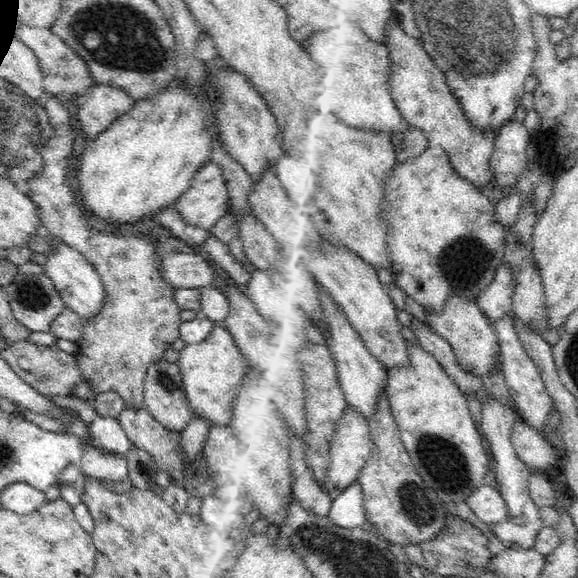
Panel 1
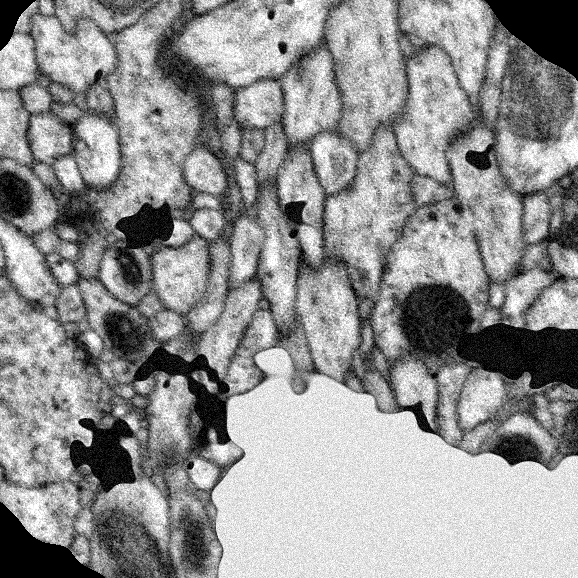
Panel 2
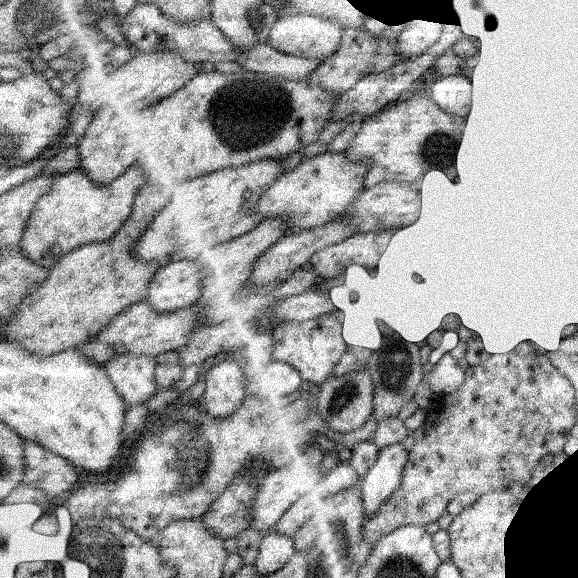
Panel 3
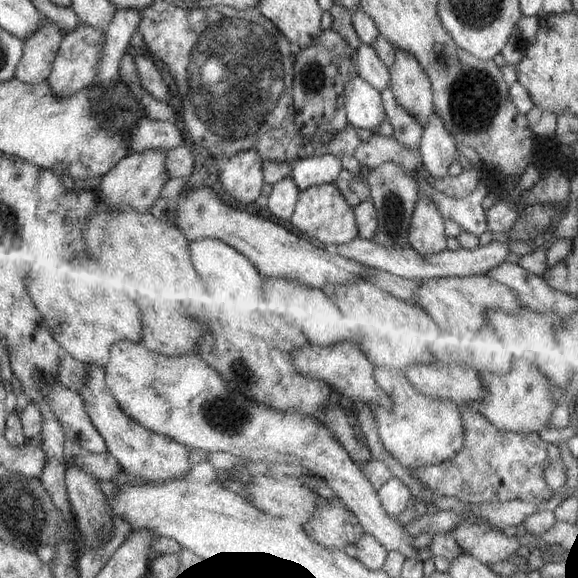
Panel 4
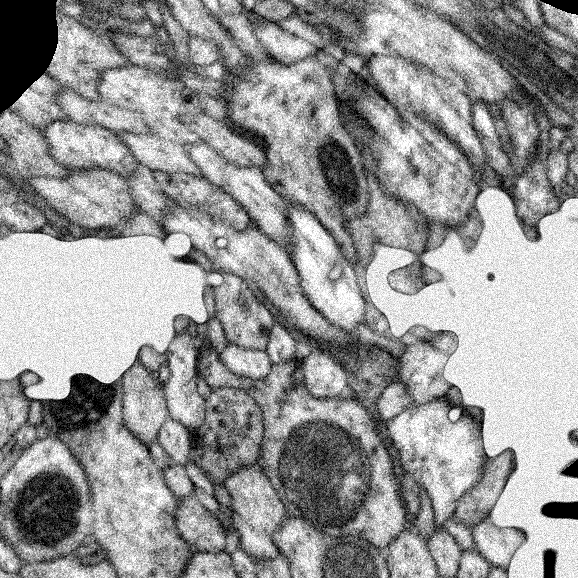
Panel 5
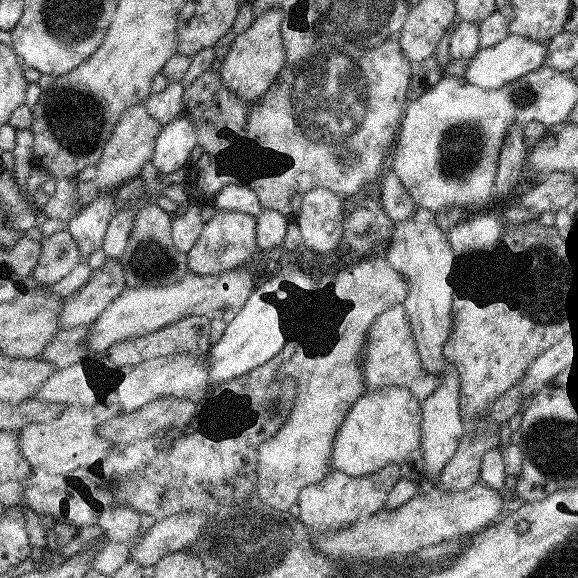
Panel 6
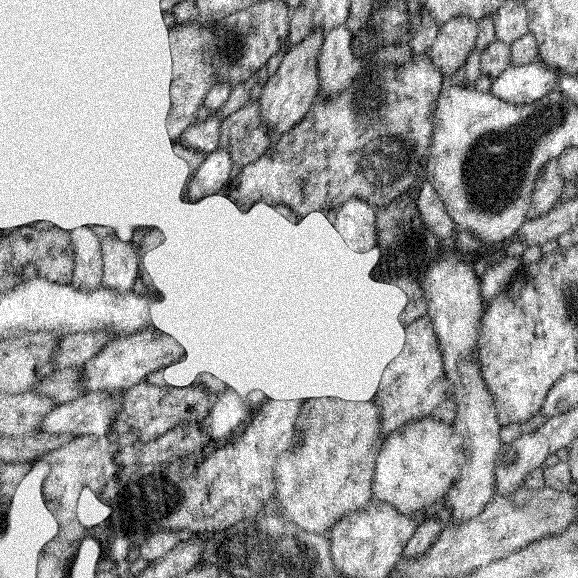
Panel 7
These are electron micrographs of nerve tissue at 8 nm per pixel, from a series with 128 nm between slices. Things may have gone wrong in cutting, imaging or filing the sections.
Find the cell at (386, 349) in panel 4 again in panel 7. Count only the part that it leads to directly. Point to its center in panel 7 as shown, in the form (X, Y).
(92, 414)

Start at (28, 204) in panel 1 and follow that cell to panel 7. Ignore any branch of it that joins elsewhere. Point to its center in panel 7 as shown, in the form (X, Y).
(287, 97)

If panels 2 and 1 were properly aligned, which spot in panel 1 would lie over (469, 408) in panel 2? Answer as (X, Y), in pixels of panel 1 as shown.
(527, 337)

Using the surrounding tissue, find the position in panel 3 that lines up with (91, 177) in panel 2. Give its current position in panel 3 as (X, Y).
(282, 499)

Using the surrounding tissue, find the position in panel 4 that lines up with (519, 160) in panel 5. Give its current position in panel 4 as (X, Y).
(66, 420)

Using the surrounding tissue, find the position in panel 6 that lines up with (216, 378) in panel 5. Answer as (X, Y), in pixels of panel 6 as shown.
(205, 167)

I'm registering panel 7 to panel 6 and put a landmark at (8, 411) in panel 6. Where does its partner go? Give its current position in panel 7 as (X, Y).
(37, 440)

